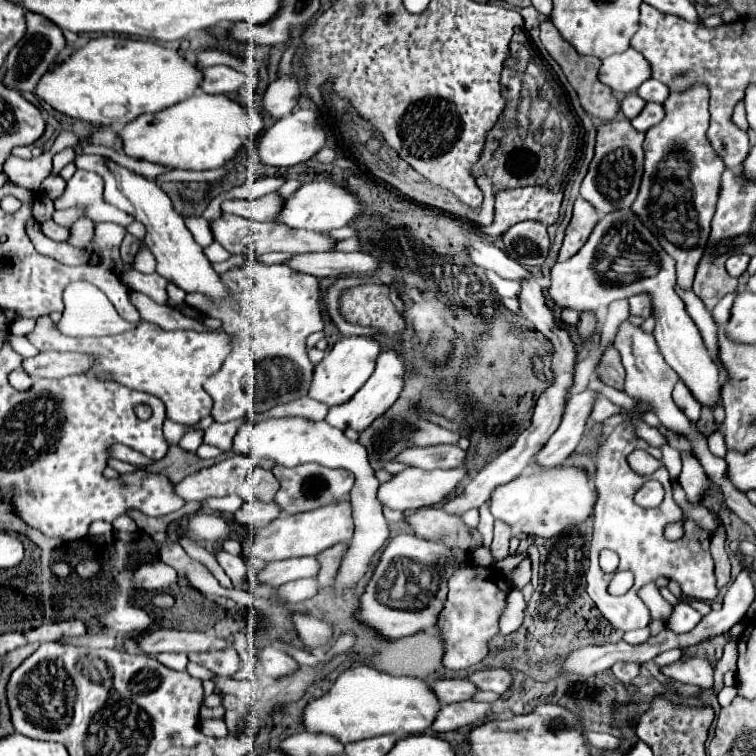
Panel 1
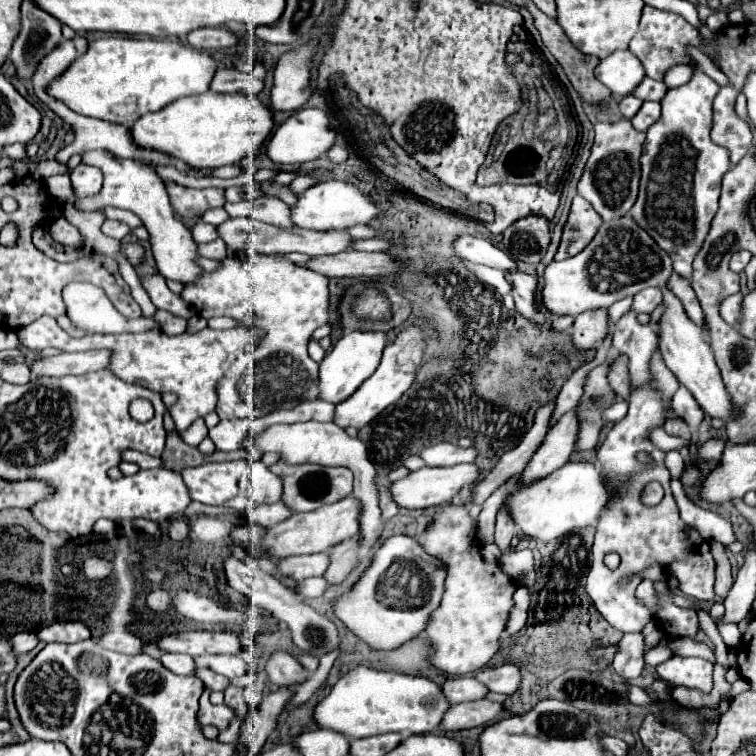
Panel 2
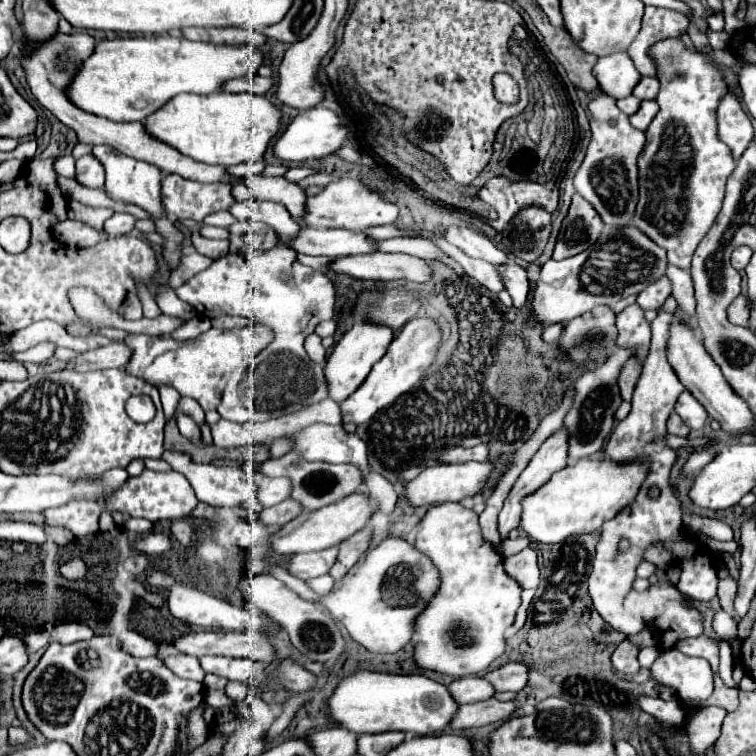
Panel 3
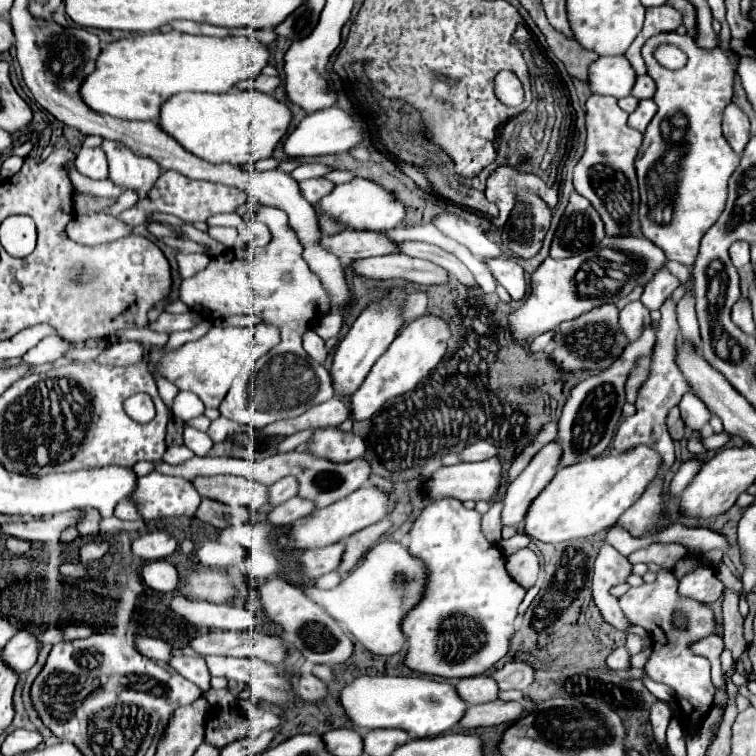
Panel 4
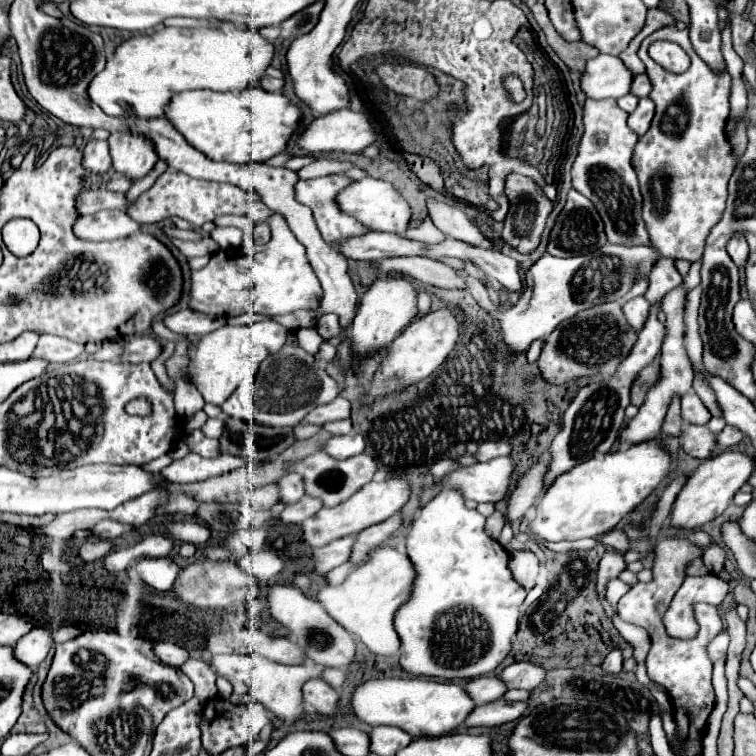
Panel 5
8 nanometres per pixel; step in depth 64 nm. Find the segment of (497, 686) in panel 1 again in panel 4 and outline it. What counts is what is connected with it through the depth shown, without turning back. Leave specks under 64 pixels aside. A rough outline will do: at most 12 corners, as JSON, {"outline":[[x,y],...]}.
{"outline":[[508,662],[492,674],[500,690],[522,690],[534,682],[534,668]]}

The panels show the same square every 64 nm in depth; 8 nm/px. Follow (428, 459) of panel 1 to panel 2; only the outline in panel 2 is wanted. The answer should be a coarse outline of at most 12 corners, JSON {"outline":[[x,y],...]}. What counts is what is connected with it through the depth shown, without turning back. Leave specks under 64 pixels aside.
{"outline":[[440,442],[418,456],[426,466],[454,466],[474,462],[476,448]]}

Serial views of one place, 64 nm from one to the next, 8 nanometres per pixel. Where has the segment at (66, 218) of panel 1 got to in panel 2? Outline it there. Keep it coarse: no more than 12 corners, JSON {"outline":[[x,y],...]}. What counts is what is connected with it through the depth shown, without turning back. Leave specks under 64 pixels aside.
{"outline":[[90,150],[104,172],[78,209],[132,210],[150,232],[164,278],[190,284],[204,272],[192,232],[168,204],[152,166]]}

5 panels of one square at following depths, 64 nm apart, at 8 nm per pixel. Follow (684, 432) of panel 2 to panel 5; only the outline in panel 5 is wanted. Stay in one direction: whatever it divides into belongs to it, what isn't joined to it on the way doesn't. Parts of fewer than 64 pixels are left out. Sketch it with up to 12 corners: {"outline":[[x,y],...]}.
{"outline":[[672,398],[662,432],[680,436],[680,398]]}

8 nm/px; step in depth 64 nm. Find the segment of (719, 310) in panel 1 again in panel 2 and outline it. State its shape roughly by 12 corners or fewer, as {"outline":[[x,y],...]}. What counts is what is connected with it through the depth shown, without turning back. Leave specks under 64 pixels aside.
{"outline":[[738,294],[724,300],[720,312],[728,324],[742,318],[742,298]]}

